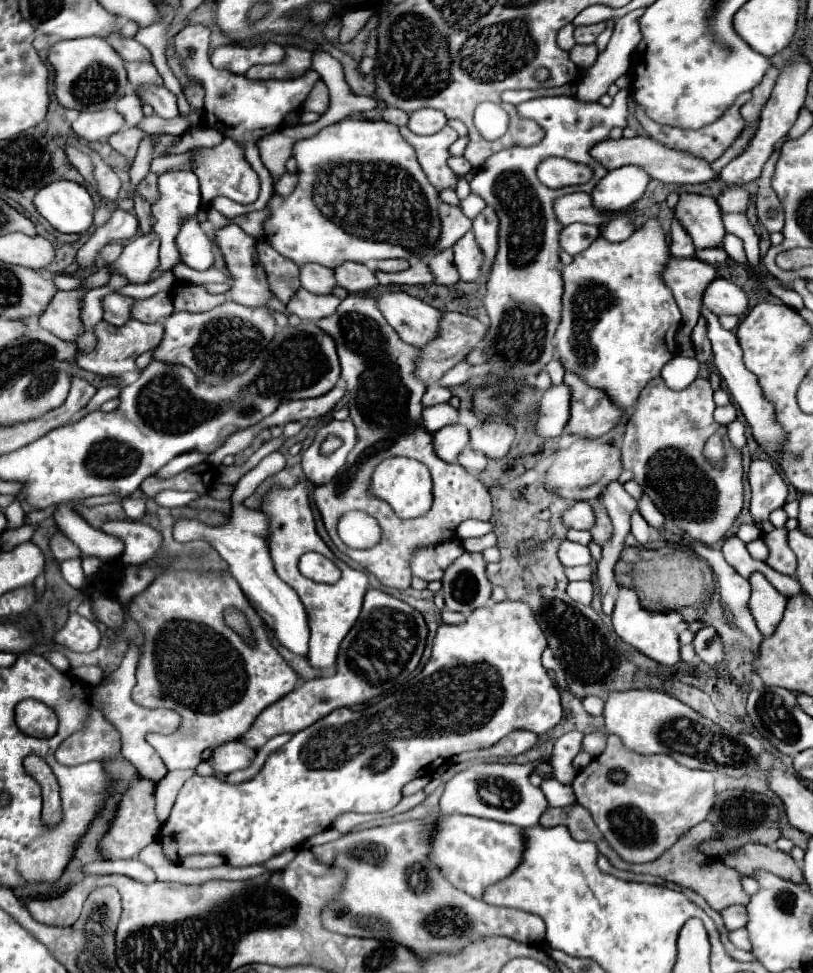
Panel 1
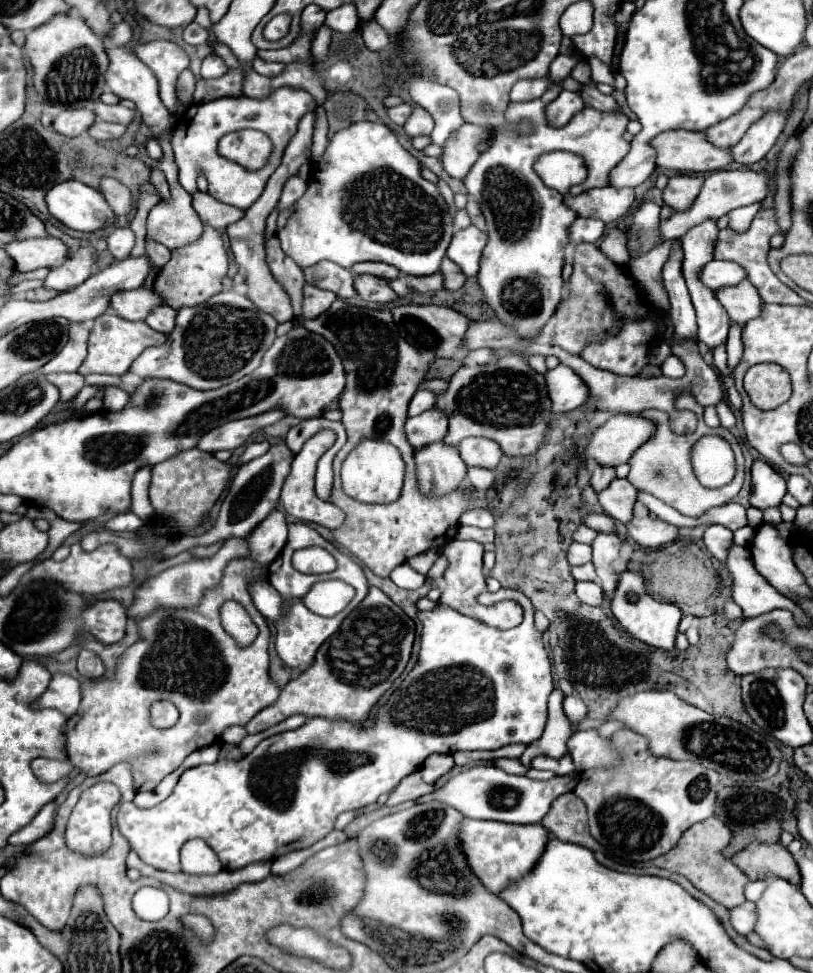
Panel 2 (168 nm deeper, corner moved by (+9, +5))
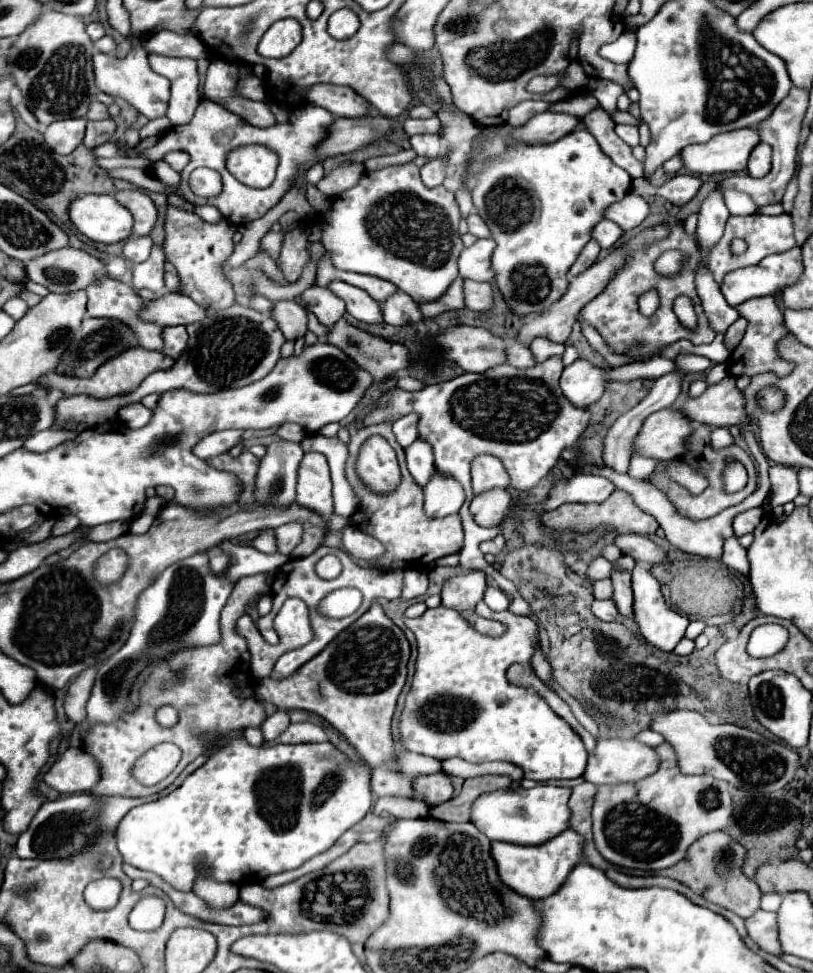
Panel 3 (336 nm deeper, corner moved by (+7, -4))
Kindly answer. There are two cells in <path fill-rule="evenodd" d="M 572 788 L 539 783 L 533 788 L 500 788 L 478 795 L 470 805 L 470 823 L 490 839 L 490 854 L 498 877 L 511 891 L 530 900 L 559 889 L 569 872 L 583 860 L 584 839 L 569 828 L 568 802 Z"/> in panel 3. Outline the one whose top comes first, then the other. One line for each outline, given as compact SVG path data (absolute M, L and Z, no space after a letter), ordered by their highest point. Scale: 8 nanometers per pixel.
M539 783L533 788L500 788L478 795L470 805L470 823L492 841L514 845L540 845L569 828L571 811L568 802L572 788Z
M566 829L559 836L548 839L540 845L514 845L504 841L490 842L490 854L493 858L498 877L511 891L530 900L542 899L559 889L569 872L583 860L584 839L579 832Z

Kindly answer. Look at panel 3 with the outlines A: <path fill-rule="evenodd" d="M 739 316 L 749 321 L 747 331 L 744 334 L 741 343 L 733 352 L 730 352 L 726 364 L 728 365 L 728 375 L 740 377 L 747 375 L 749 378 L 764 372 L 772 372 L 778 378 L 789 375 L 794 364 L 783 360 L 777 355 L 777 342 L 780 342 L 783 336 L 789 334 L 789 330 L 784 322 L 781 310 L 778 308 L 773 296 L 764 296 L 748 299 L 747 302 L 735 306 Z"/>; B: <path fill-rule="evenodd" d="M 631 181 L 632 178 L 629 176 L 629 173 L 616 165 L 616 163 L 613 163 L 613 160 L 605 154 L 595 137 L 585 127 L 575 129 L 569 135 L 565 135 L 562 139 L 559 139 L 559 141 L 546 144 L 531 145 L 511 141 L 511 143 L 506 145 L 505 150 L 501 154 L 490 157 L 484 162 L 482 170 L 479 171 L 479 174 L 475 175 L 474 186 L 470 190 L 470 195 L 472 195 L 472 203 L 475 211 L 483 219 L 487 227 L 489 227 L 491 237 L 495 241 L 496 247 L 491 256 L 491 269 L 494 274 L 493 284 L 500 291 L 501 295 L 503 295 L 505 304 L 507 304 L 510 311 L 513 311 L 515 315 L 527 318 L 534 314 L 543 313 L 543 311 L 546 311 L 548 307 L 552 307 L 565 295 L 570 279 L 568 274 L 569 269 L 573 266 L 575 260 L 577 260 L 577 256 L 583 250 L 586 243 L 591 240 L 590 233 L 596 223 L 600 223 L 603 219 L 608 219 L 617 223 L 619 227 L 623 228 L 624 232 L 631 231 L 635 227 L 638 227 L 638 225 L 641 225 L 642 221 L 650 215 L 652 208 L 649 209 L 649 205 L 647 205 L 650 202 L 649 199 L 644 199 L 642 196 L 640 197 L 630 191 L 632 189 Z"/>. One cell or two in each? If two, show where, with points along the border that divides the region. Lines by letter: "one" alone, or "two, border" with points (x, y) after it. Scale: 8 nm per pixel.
A: one
B: two, border (630, 192), (613, 202), (602, 213), (604, 218)

